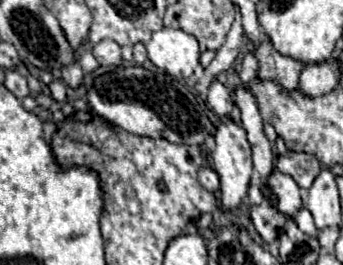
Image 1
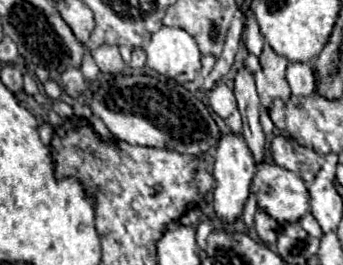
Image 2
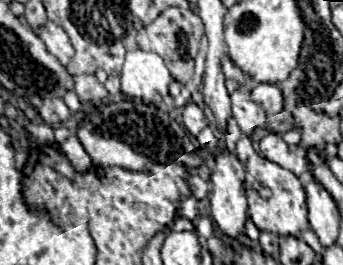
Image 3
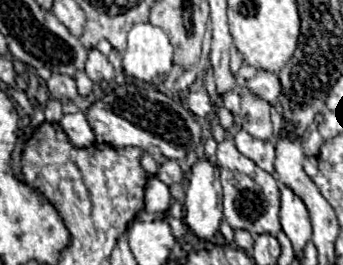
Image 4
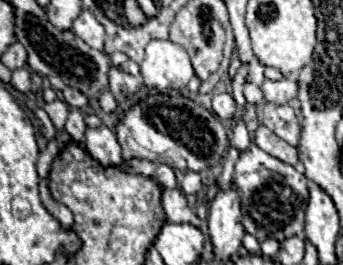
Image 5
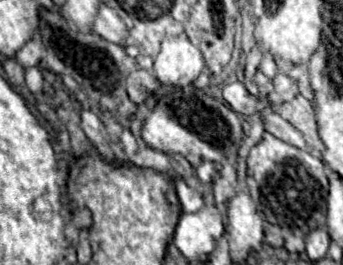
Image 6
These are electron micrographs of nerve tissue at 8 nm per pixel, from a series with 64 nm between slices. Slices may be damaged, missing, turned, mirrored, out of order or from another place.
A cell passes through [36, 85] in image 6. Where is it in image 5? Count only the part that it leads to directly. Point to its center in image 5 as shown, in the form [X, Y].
[21, 78]

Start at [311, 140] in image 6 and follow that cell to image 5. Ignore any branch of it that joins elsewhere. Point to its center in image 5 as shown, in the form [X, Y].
[282, 120]

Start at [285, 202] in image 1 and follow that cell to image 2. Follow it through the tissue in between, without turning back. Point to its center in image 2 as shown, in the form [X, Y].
[282, 192]

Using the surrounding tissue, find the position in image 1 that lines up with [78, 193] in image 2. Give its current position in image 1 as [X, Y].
[79, 193]

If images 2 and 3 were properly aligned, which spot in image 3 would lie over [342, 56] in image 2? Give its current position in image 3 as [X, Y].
[319, 74]

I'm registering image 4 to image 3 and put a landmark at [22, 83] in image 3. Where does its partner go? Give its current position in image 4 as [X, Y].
[30, 51]

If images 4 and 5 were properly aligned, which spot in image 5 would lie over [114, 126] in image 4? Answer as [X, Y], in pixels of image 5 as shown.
[137, 133]

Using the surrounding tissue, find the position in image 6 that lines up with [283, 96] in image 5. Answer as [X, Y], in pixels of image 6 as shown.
[296, 86]

